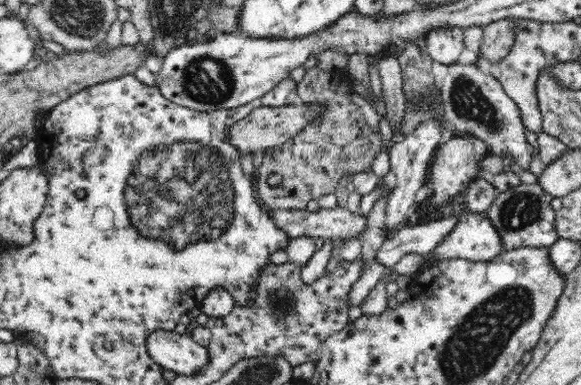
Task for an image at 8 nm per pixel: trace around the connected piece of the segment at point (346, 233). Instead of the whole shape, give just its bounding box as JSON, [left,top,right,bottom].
[269,207,366,242]

